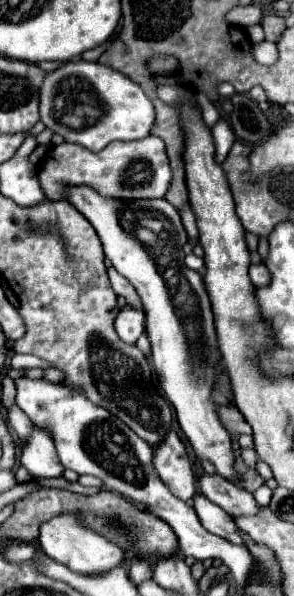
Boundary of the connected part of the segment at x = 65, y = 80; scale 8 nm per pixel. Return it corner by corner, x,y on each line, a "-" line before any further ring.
74,60
46,76
40,92
40,118
66,142
100,152
114,140
130,142
150,136
156,112
144,90
122,72
100,62

